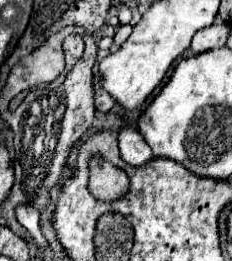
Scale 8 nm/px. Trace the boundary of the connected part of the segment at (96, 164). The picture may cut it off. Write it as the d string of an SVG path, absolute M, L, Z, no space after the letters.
M92 156L88 168L90 168L88 190L92 192L94 198L112 202L128 192L128 176L114 164L102 160L100 156Z

